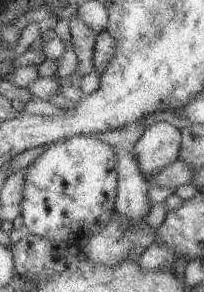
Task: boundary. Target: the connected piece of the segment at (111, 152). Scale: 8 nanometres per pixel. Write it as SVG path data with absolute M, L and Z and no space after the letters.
M87 134L64 137L49 144L24 173L22 198L19 202L21 215L29 234L52 242L64 242L66 245L78 243L84 237L95 235L114 215L114 199L118 182L116 172L116 147L99 139L87 137Z

